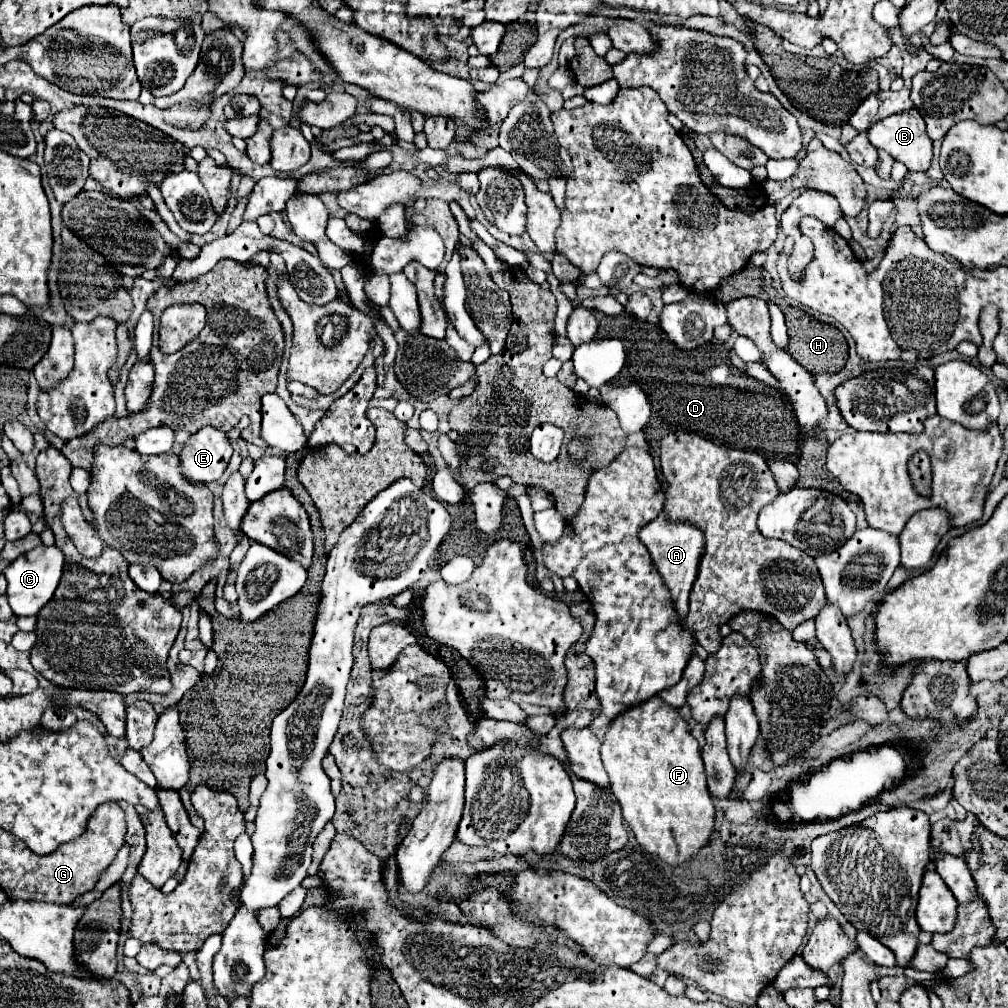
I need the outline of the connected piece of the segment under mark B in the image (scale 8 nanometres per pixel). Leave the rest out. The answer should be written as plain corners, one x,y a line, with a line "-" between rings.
916,109
902,111
876,121
868,131
868,139
876,149
884,149
896,161
902,161
910,171
926,171
932,163
932,139
926,135
924,119

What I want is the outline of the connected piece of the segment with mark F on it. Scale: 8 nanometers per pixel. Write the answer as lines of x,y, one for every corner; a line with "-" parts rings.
654,695
654,699
642,703
642,707
634,707
634,711
612,719
602,741
602,761
610,775
610,789
622,805
622,815
636,841
646,851
658,855
674,867
688,861
700,847
708,843
714,827
714,799
706,787
706,773
698,741
690,735
688,723
680,717
678,709
668,707
658,695

